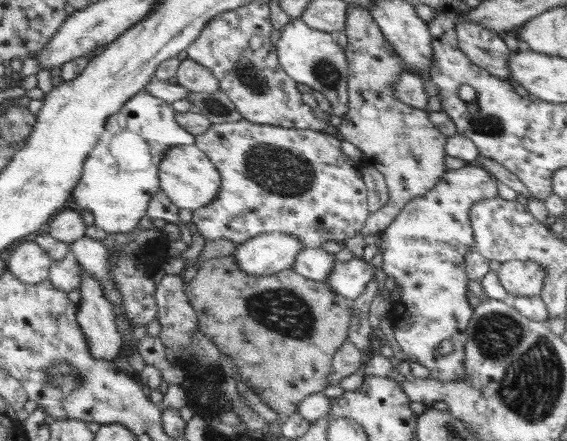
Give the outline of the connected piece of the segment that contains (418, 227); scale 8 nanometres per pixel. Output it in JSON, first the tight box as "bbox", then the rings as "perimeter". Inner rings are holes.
{"bbox":[379,163,497,383],"perimeter":[[[465,163],[461,169],[447,169],[441,177],[441,181],[421,197],[415,197],[415,201],[407,201],[403,209],[397,213],[397,217],[379,233],[381,237],[381,269],[387,277],[391,277],[399,287],[399,299],[393,303],[389,311],[389,325],[393,331],[393,339],[399,345],[399,349],[405,353],[409,363],[421,365],[429,371],[429,379],[437,383],[461,383],[465,375],[465,331],[473,317],[473,307],[469,305],[467,297],[471,295],[467,291],[467,283],[471,281],[465,273],[465,257],[475,251],[475,239],[473,229],[469,221],[469,211],[477,201],[491,201],[497,199],[497,179],[493,179],[483,167],[473,167]],[[441,341],[451,343],[451,353],[441,355]]]}

